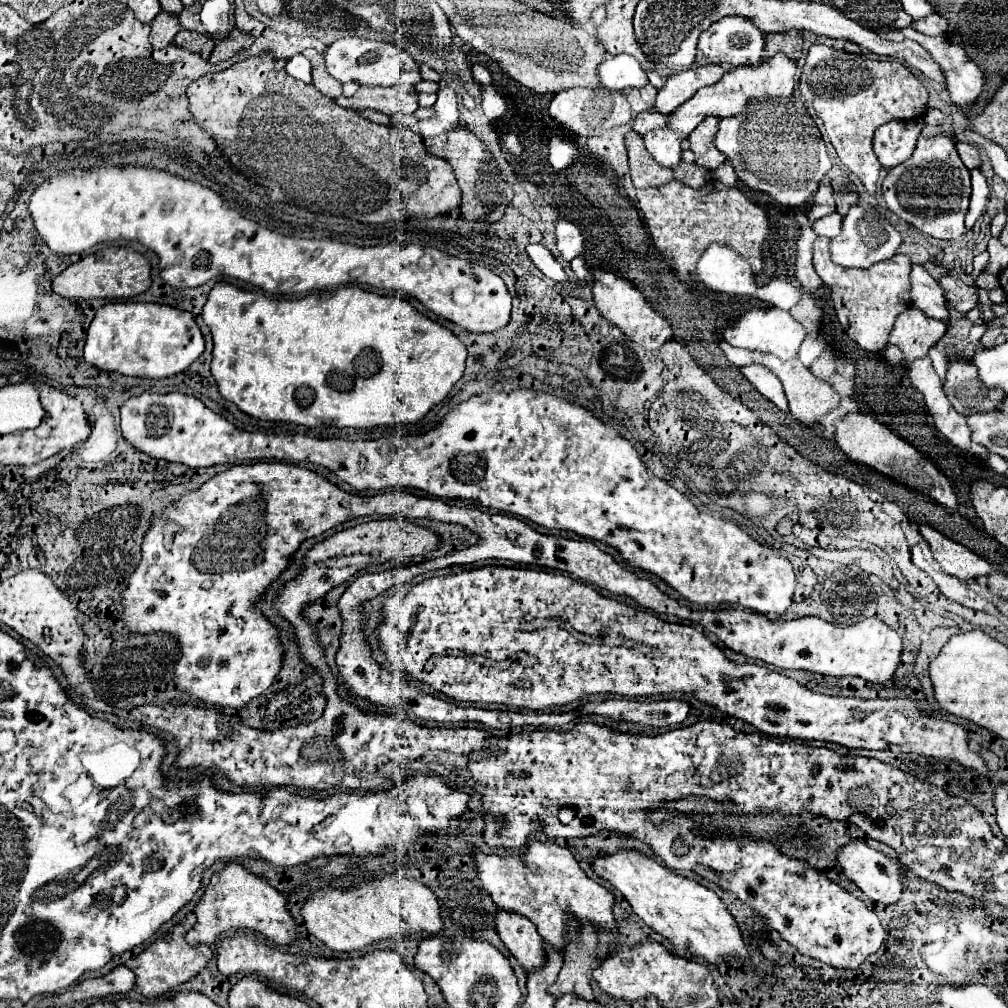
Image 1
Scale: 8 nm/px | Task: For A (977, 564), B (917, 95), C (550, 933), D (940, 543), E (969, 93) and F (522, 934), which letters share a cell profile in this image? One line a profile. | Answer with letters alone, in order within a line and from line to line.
A D
B
C
E
F

